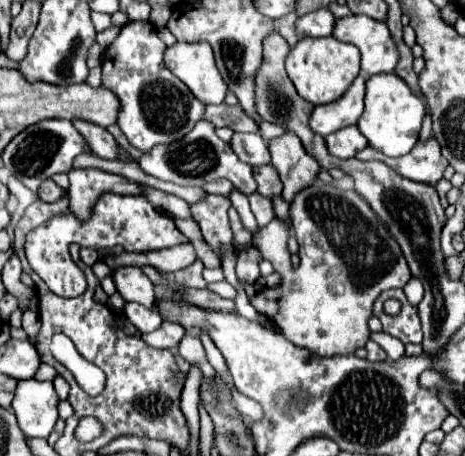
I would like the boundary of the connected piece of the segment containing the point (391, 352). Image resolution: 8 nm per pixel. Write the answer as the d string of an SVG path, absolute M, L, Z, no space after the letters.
M371 332L371 340L377 342L389 356L389 360L399 360L405 354L405 346L401 340L385 334L385 332Z

